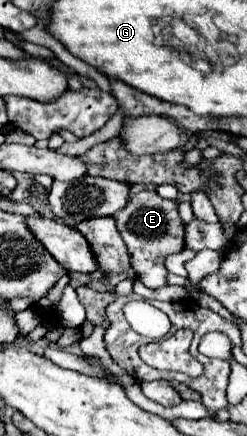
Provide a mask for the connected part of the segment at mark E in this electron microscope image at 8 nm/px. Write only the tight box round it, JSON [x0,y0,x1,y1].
[113,190,185,288]

